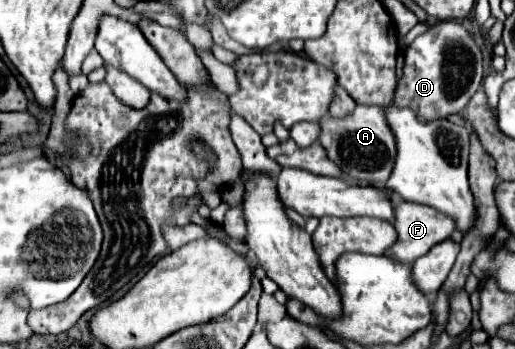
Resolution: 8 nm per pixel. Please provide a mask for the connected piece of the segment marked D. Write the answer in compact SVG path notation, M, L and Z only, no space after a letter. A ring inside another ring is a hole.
M439 21L433 23L433 27L427 33L419 35L409 45L405 53L403 75L395 89L395 103L397 107L409 107L411 111L417 111L421 119L441 119L453 113L461 113L465 109L465 103L469 103L469 99L481 87L481 77L483 77L483 51L473 39L473 35L455 21Z

